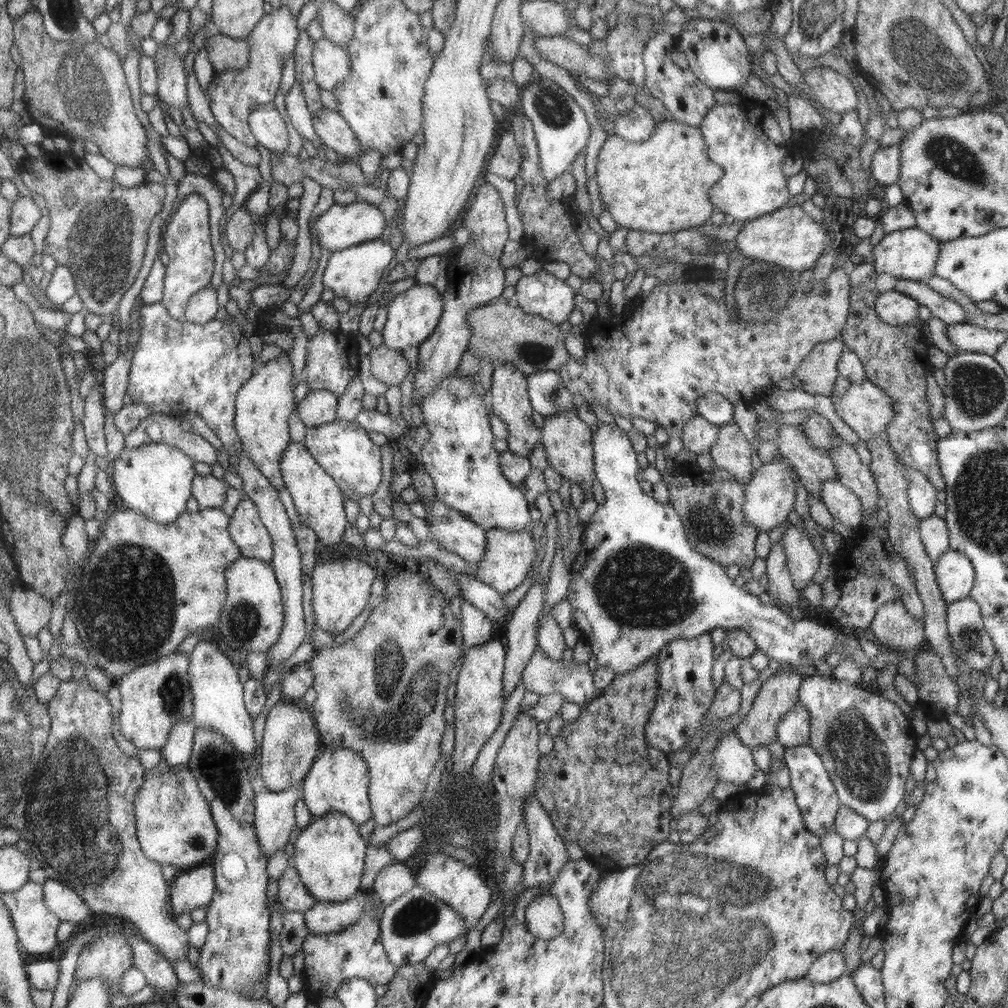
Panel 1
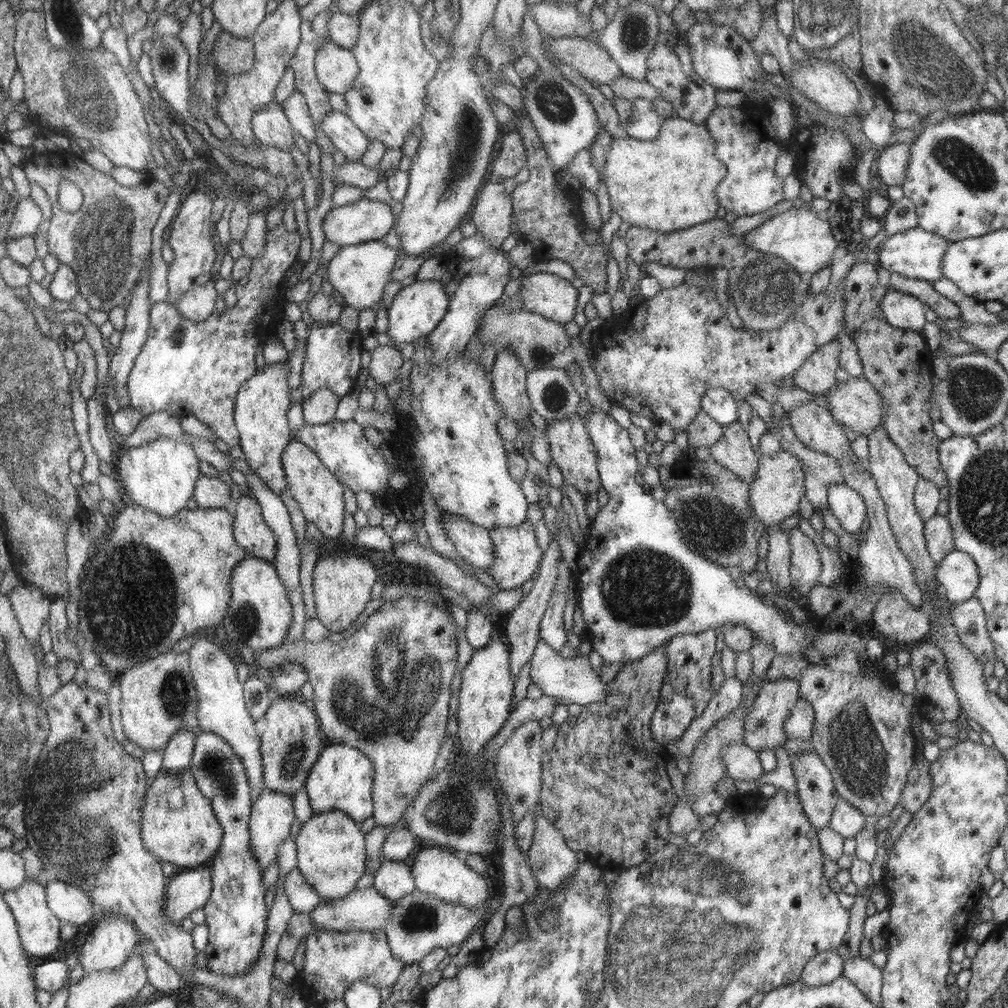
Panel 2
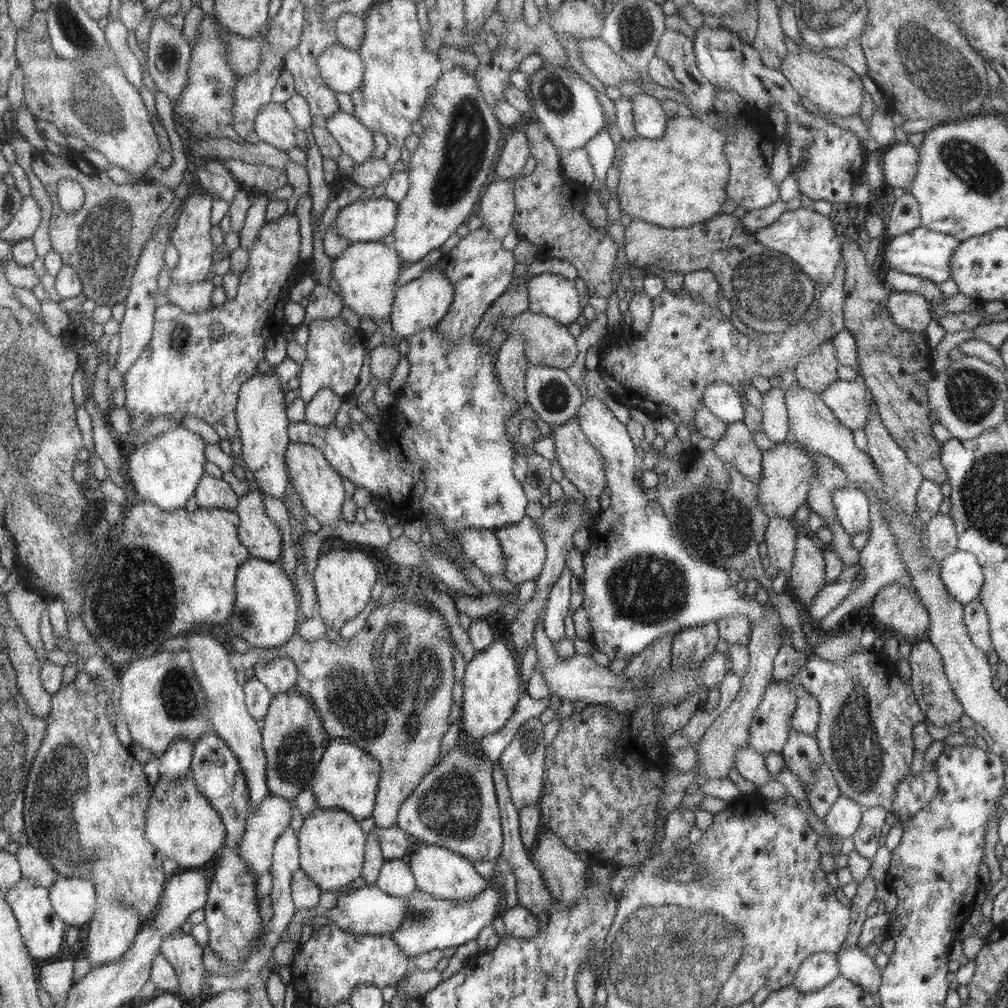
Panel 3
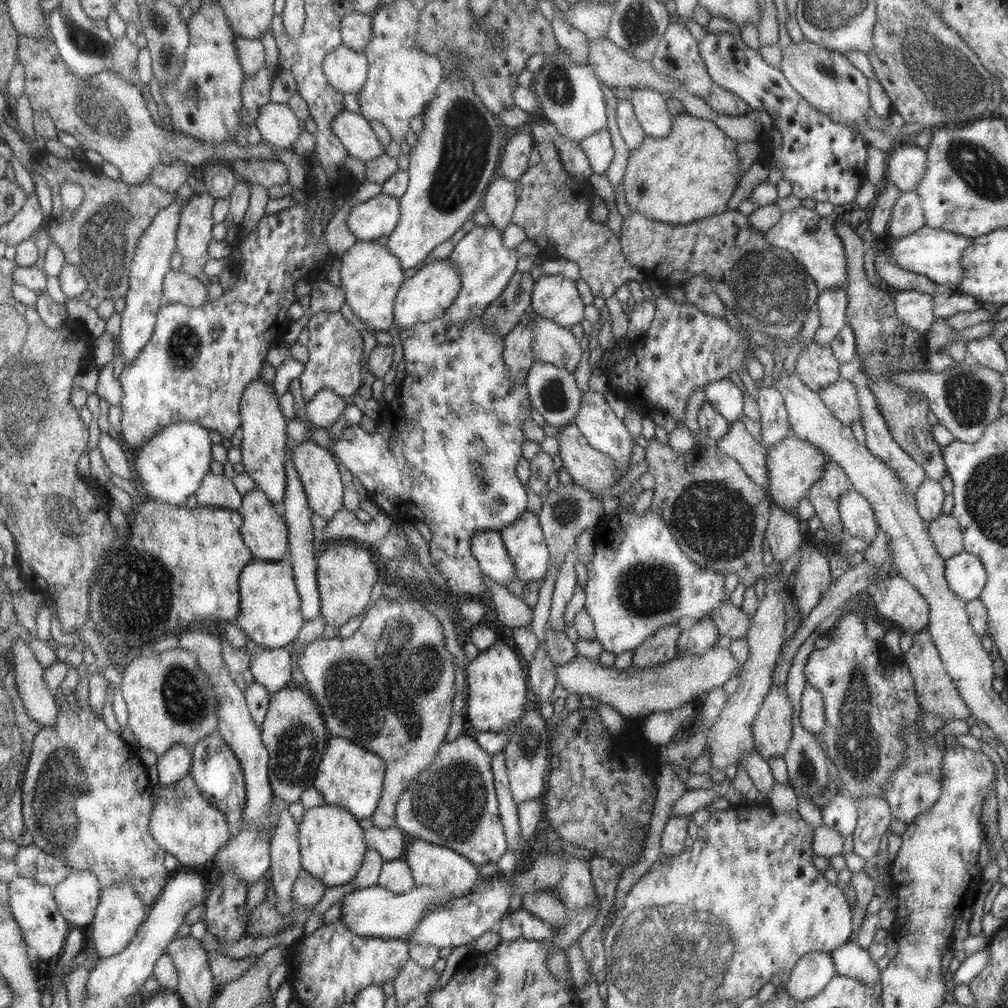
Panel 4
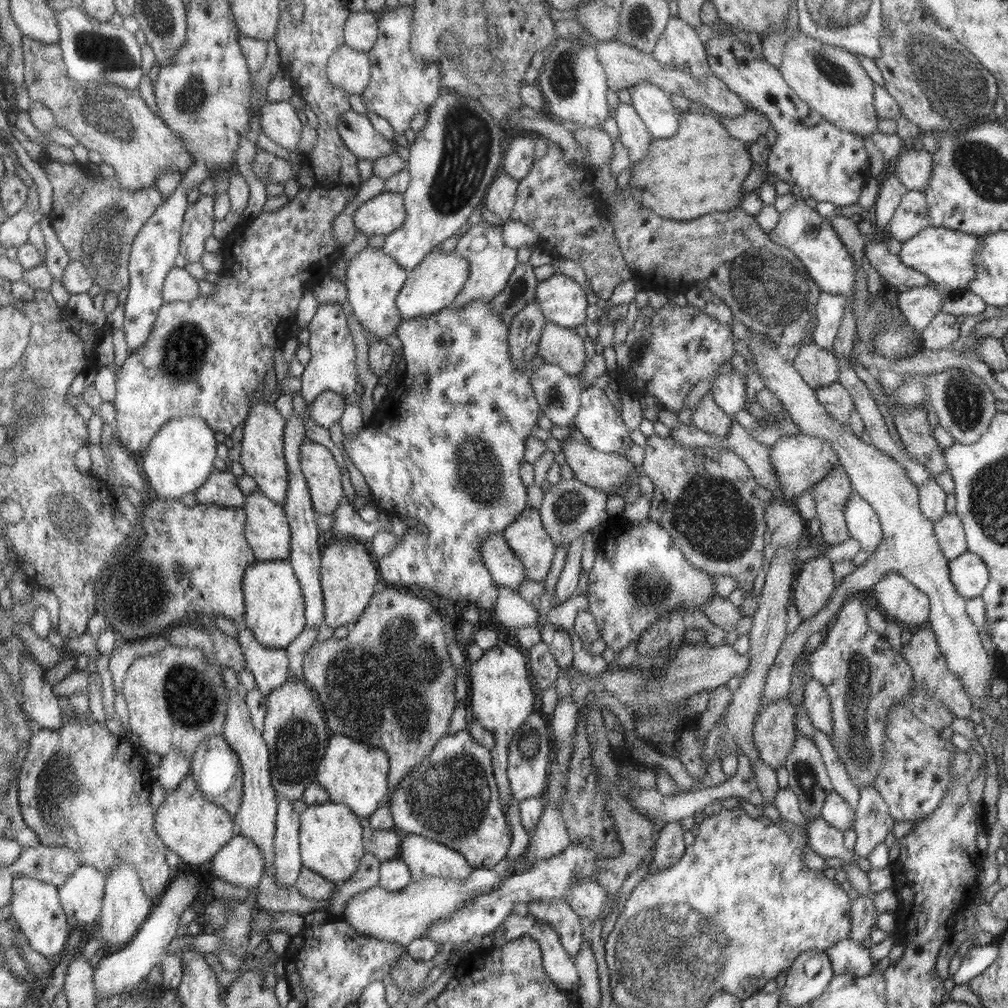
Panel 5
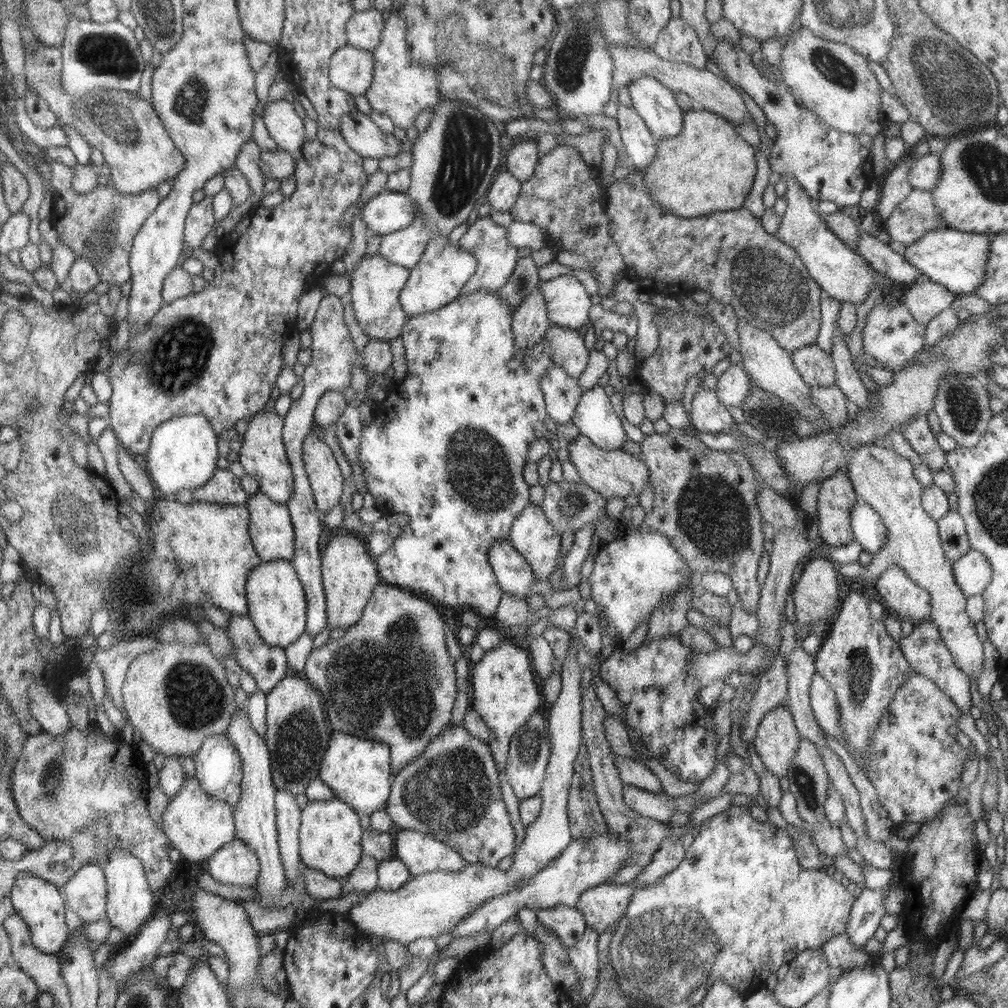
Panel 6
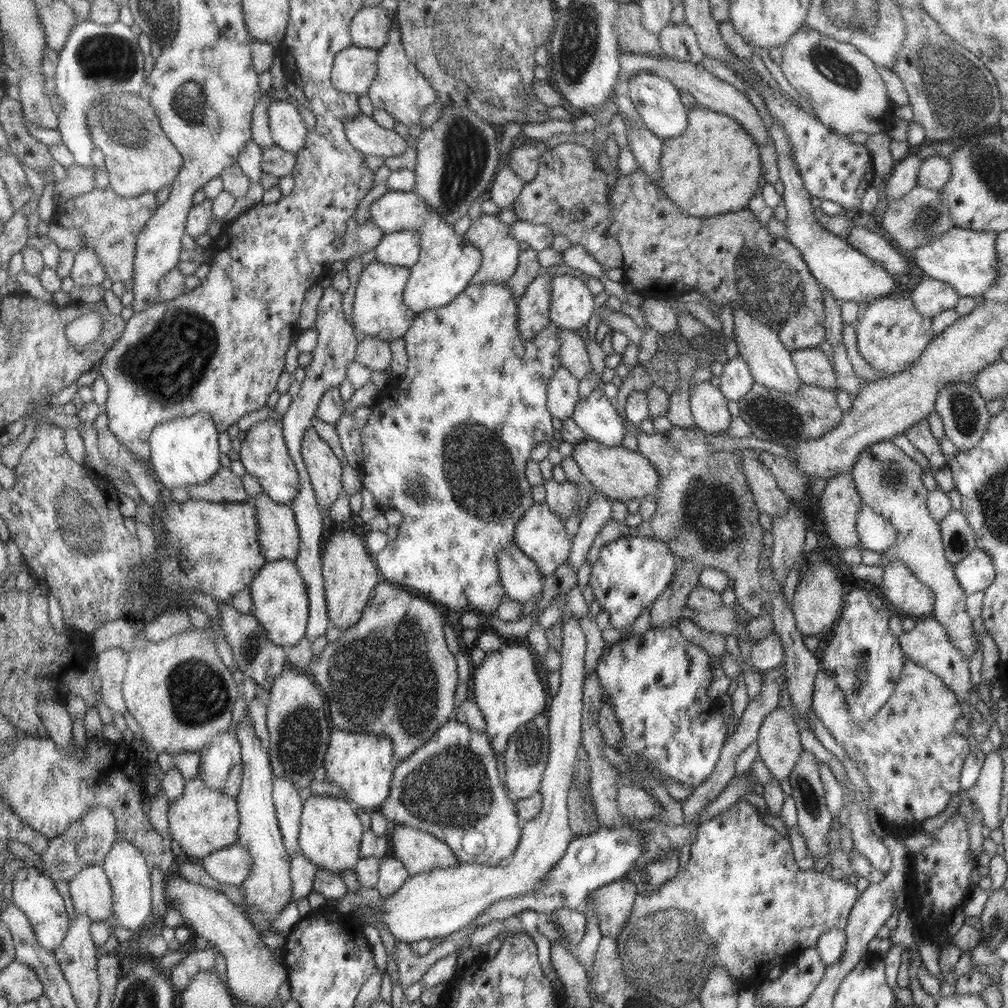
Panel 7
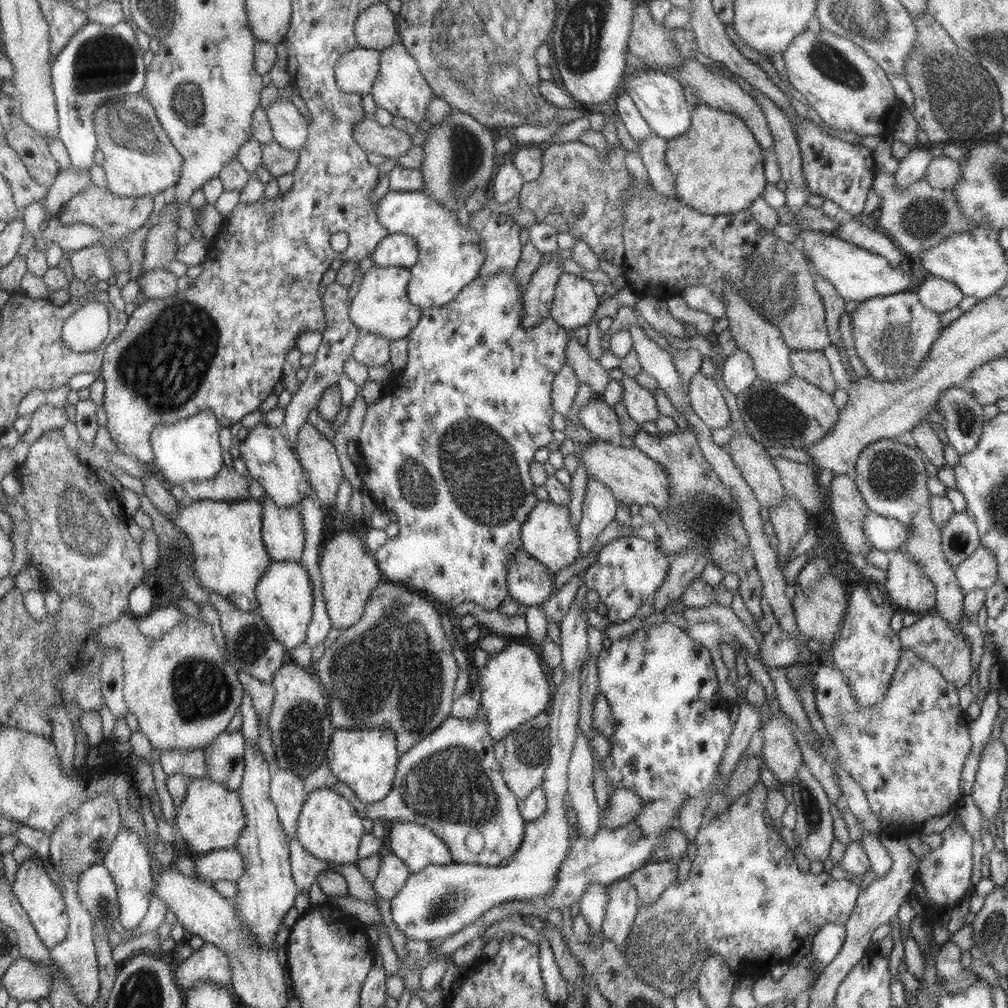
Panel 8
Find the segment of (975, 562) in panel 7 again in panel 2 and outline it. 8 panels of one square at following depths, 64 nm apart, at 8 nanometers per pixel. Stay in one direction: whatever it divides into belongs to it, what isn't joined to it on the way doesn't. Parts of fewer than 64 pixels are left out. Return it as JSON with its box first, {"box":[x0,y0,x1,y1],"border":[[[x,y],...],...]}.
{"box":[935,549,980,604],"border":[[[954,549],[938,563],[935,579],[943,587],[944,597],[958,604],[974,598],[980,575],[970,555]]]}

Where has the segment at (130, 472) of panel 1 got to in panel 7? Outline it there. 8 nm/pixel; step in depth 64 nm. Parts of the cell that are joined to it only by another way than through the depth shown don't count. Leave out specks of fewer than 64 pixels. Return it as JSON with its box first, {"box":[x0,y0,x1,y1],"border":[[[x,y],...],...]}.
{"box":[147,412,219,491],"border":[[[202,412],[163,422],[150,434],[151,457],[147,465],[169,491],[176,487],[184,489],[191,485],[204,485],[219,473],[218,431],[211,415]]]}

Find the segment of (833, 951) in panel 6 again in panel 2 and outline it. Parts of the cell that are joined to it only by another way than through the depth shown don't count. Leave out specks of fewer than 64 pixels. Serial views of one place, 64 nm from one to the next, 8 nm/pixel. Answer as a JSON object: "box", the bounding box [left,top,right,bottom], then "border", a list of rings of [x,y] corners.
{"box":[842,950,883,1007],"border":[[[866,950],[858,952],[856,957],[850,957],[850,959],[844,960],[842,976],[850,979],[856,987],[864,991],[868,999],[876,1007],[881,1007],[881,991],[883,986],[882,970],[872,964]]]}

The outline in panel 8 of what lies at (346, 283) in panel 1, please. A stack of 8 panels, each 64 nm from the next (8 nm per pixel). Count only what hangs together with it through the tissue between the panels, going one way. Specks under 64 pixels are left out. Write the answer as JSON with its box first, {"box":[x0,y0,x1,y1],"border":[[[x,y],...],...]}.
{"box":[349,266,423,341],"border":[[[372,266],[360,278],[359,290],[349,306],[350,320],[361,332],[380,334],[393,341],[410,336],[423,316],[423,309],[412,303],[407,294],[411,278],[408,268]]]}

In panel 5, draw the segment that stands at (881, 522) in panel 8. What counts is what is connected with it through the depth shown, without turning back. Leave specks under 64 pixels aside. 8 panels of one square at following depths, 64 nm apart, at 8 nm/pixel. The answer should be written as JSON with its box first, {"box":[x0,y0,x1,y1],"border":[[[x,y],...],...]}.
{"box":[844,493,883,552],"border":[[[853,493],[852,498],[846,502],[844,519],[850,536],[860,544],[861,550],[874,552],[882,542],[883,533],[880,519],[872,506],[858,494]]]}

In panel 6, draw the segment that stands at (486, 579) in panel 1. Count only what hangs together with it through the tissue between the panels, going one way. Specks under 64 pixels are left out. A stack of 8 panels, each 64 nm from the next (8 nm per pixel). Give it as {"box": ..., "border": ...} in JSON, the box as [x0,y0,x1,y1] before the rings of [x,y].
{"box":[508,506,562,579],"border":[[[528,506],[519,514],[508,541],[530,564],[536,579],[546,579],[556,569],[556,559],[560,554],[562,535],[548,523],[540,506]]]}

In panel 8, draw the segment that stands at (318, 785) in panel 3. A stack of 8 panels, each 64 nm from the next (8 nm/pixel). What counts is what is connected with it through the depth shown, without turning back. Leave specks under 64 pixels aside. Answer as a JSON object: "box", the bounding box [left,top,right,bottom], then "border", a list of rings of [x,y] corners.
{"box":[327,728,400,804],"border":[[[389,728],[336,729],[327,754],[329,769],[337,782],[350,786],[354,794],[368,804],[383,801],[391,792],[400,758],[398,740]]]}

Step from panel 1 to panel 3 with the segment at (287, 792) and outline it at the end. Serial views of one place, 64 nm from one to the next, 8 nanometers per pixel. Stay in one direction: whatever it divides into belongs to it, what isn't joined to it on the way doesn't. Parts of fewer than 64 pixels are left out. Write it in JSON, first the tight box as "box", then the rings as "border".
{"box":[239,793,292,875],"border":[[[268,793],[262,799],[255,813],[247,818],[247,828],[239,842],[239,855],[247,863],[247,867],[256,875],[268,873],[274,864],[274,850],[276,841],[283,836],[284,830],[290,826],[292,818],[292,802],[280,795]]]}

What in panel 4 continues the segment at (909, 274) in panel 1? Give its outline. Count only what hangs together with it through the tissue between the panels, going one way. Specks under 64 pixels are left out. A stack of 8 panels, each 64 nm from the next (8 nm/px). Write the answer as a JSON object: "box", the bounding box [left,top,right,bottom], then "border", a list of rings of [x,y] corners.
{"box":[888,224,972,289],"border":[[[927,224],[914,234],[904,238],[899,238],[890,246],[888,252],[896,260],[896,264],[906,271],[922,274],[926,278],[932,279],[939,287],[945,289],[946,286],[956,286],[963,281],[962,253],[963,250],[972,244],[972,238],[954,234],[948,230],[938,230],[929,227]]]}

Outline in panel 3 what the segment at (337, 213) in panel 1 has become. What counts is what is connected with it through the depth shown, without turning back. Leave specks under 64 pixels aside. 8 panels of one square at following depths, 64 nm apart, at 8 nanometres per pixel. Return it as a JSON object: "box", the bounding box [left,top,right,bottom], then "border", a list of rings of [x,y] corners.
{"box":[332,196,397,243],"border":[[[385,196],[360,198],[338,212],[332,222],[333,228],[352,243],[380,241],[394,233],[397,205],[394,199]]]}

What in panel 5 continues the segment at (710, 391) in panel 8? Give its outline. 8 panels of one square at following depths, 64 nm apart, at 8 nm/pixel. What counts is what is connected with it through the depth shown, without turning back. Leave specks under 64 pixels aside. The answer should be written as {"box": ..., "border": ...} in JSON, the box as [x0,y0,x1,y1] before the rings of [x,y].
{"box":[693,392,734,438],"border":[[[709,392],[702,399],[693,414],[694,427],[712,436],[723,438],[734,424],[734,418],[726,414]]]}

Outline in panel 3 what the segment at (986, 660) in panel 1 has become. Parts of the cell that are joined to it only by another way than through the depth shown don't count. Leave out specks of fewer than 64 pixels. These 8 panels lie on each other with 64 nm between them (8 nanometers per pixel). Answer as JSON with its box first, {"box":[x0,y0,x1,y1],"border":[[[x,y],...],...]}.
{"box":[963,599,993,655],"border":[[[977,599],[964,605],[963,623],[972,643],[987,655],[993,646],[989,635],[989,618],[986,608]]]}

